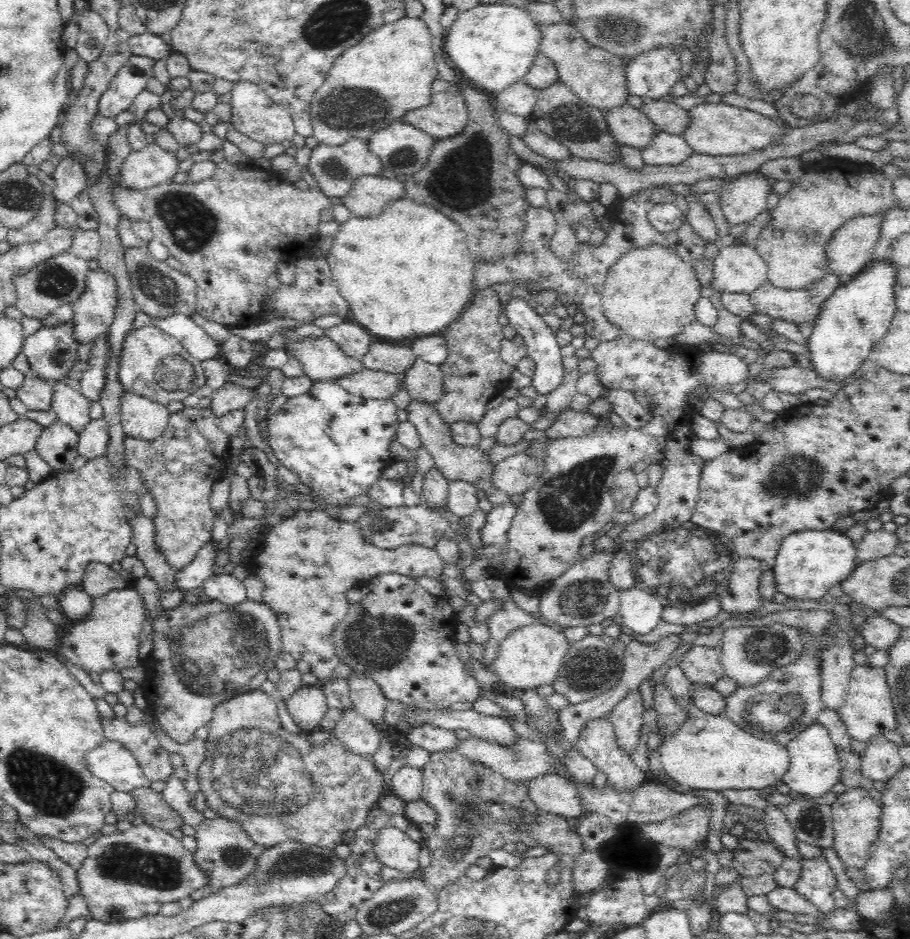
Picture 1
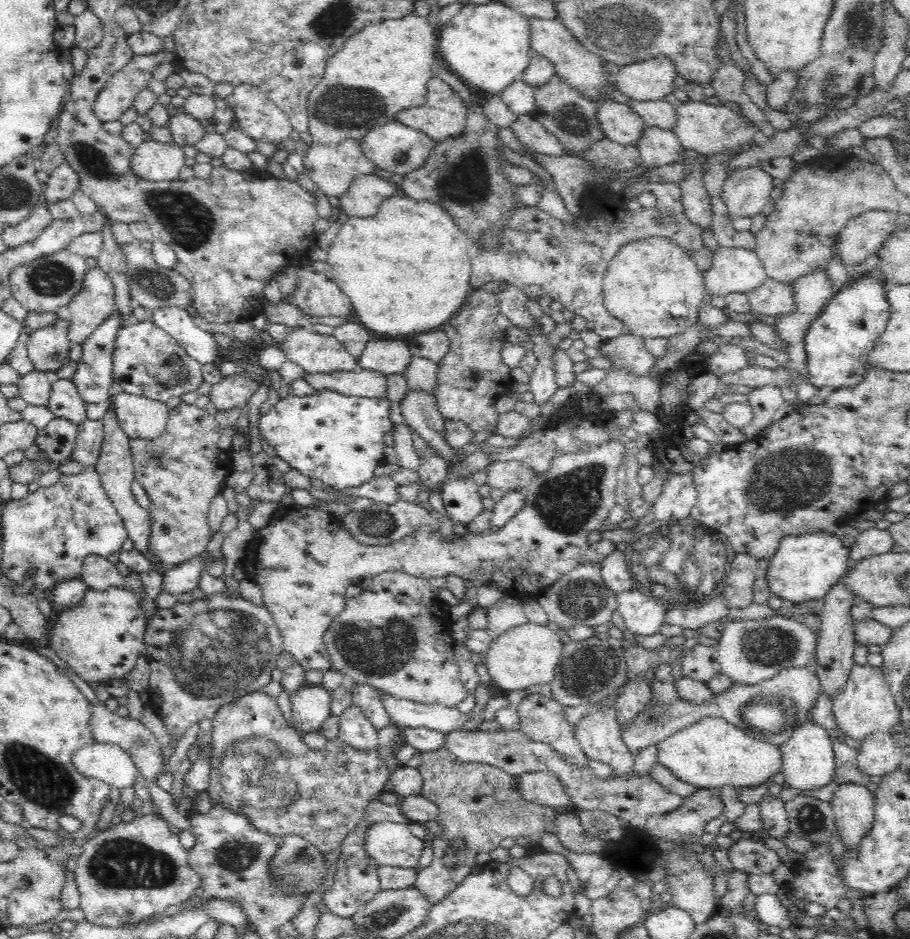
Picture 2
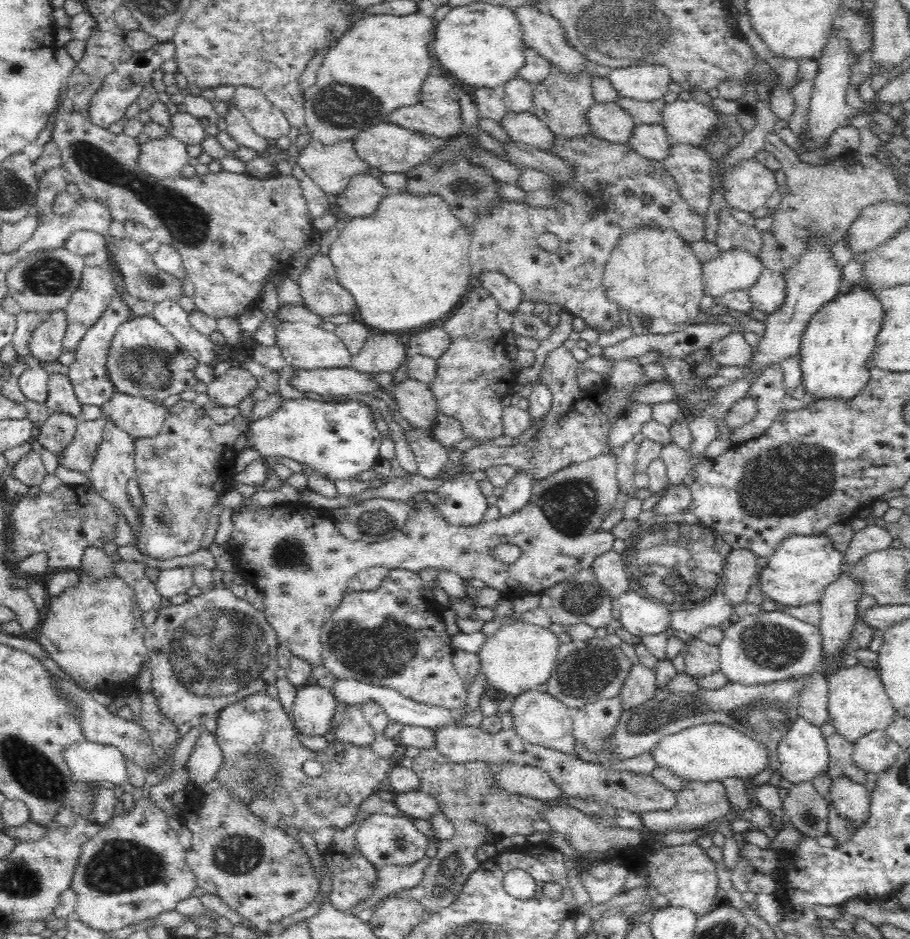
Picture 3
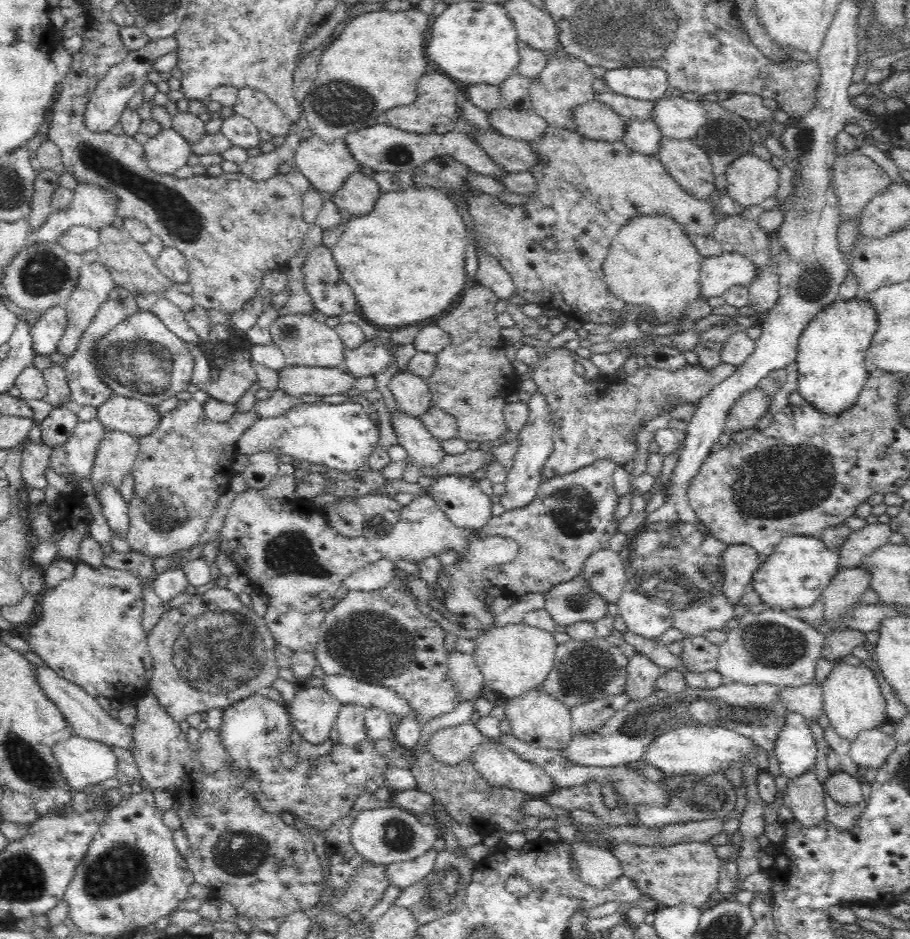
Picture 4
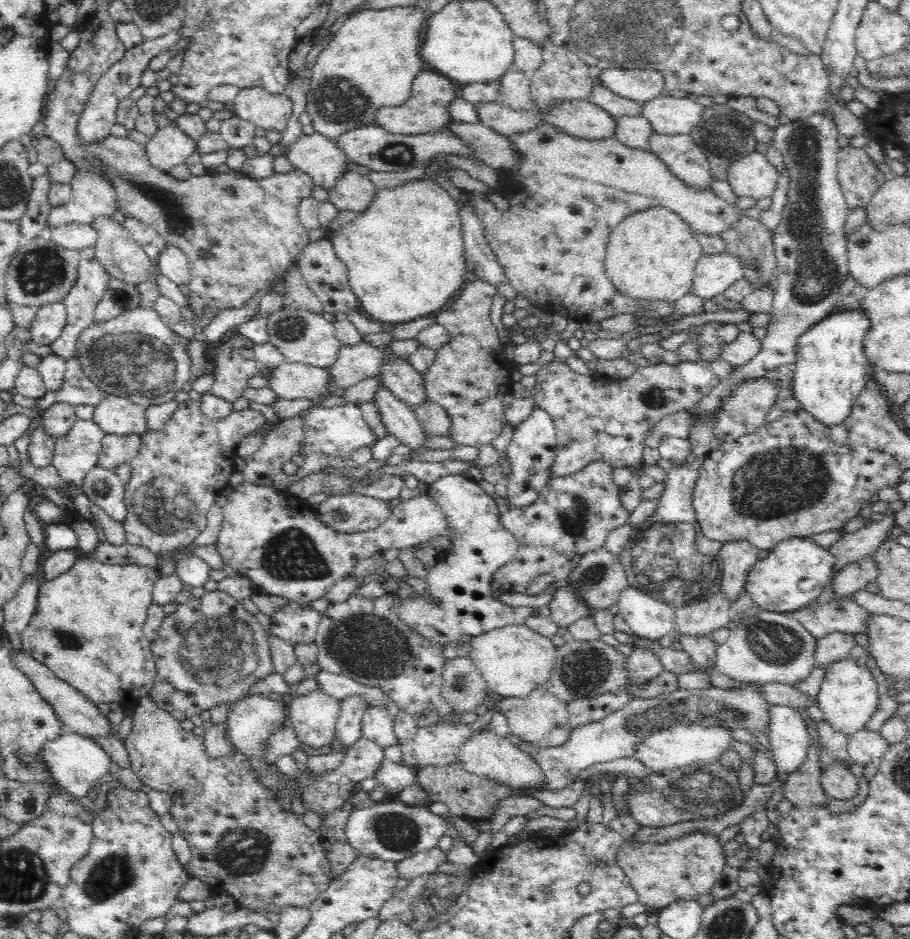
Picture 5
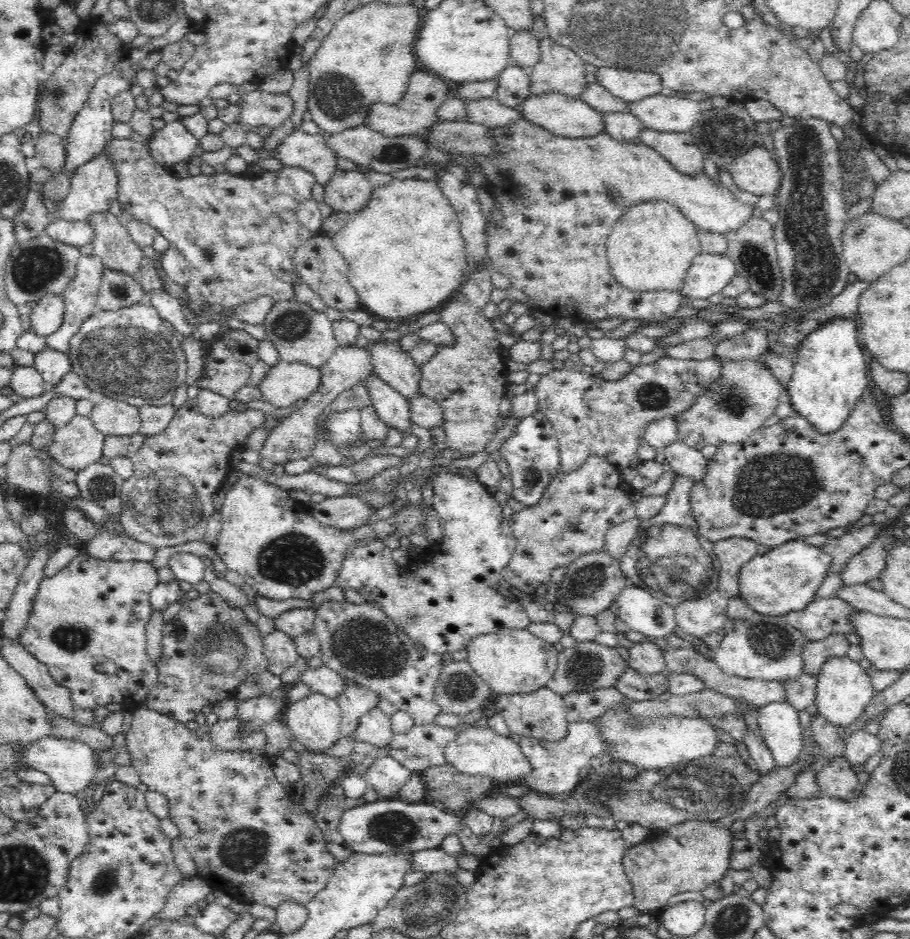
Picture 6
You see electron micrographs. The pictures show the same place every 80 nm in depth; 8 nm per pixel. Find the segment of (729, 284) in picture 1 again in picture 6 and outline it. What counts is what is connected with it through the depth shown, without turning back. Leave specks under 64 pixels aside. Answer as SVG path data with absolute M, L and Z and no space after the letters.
M700 253L692 260L692 264L690 264L690 268L688 268L686 276L684 276L684 284L680 288L681 296L710 298L712 294L720 294L736 275L736 263L728 255Z

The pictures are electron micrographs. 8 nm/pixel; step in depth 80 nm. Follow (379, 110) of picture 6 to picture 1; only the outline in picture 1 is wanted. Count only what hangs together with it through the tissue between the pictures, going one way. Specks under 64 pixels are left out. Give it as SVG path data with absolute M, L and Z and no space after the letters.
M438 78L432 82L430 104L408 112L404 118L405 123L414 125L436 140L461 133L468 120L469 111L459 88Z

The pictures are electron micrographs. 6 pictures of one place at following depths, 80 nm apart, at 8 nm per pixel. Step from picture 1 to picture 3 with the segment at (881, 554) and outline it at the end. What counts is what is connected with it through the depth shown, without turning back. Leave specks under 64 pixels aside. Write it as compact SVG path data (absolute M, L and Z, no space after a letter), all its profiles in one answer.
M868 525L854 533L848 550L845 550L844 562L846 564L854 564L861 560L870 552L878 552L878 550L886 550L890 548L892 535L886 528L877 525Z

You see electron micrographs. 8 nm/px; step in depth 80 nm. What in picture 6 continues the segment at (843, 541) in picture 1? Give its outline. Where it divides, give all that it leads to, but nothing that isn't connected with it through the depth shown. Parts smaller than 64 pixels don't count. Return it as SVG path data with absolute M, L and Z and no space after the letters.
M801 538L771 547L767 553L754 556L742 567L739 597L762 615L782 616L802 610L816 600L831 564L832 557L827 552Z

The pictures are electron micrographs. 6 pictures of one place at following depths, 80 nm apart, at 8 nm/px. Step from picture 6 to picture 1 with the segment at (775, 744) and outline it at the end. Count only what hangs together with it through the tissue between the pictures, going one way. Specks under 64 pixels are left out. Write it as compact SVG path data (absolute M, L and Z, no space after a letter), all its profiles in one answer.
M816 722L802 732L794 740L786 744L790 752L790 766L783 776L783 782L794 792L807 795L812 798L822 797L831 792L832 788L840 782L840 757L838 748L833 743L828 729Z

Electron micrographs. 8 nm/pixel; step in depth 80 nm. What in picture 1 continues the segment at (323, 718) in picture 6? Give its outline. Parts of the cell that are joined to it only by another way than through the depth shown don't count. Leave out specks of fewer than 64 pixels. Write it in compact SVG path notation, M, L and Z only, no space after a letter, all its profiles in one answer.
M320 685L297 690L286 701L288 712L304 733L317 730L329 706Z

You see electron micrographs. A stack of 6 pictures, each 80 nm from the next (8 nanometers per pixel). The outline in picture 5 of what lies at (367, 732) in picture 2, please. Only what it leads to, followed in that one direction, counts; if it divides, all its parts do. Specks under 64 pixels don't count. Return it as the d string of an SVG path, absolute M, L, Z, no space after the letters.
M352 694L340 700L340 706L336 735L343 746L352 746L362 738L362 718L370 706L359 694Z

